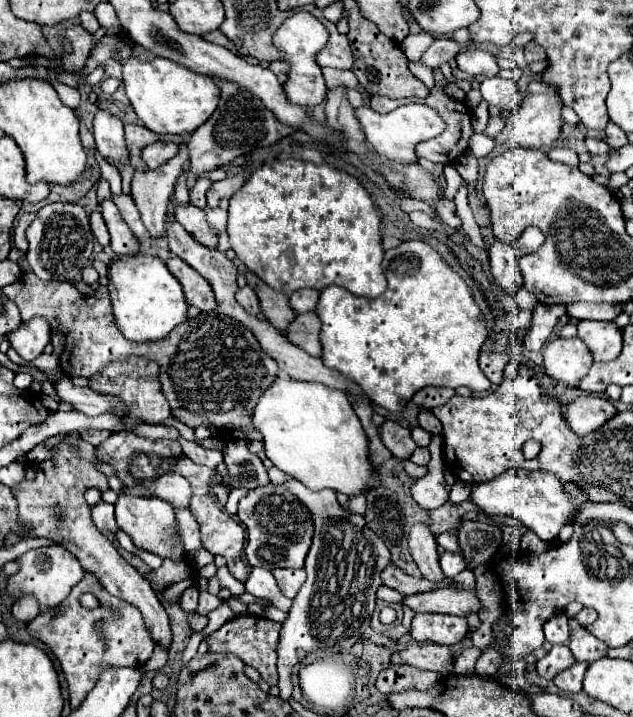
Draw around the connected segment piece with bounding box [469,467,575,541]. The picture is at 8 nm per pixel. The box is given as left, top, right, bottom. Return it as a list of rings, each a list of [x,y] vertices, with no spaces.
[[[521,467],[505,471],[503,475],[487,483],[473,485],[469,501],[475,503],[483,513],[521,519],[523,525],[533,529],[537,537],[543,541],[555,539],[559,529],[563,525],[569,525],[575,515],[575,505],[571,503],[571,495],[563,491],[563,483],[555,475],[543,471],[527,471]]]

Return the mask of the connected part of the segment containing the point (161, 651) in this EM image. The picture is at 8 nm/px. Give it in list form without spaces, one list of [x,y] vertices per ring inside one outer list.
[[[157,645],[155,647],[155,651],[153,651],[153,655],[151,655],[151,659],[145,663],[145,669],[147,671],[155,671],[155,669],[161,669],[165,663],[167,663],[167,647],[163,647],[163,645]]]

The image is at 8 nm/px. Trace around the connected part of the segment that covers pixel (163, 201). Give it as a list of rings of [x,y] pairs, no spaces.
[[[181,145],[179,153],[167,163],[163,163],[163,167],[157,169],[147,167],[145,171],[135,171],[131,193],[151,237],[159,237],[165,231],[169,197],[173,193],[173,185],[179,171],[185,167],[185,161],[187,161],[187,145]]]

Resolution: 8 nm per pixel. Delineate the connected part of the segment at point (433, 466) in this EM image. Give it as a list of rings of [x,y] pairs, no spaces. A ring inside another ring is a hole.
[[[441,435],[432,436],[429,451],[431,451],[431,459],[427,465],[429,473],[411,485],[411,497],[419,507],[427,511],[441,507],[447,501],[451,489],[444,479],[445,460]]]

